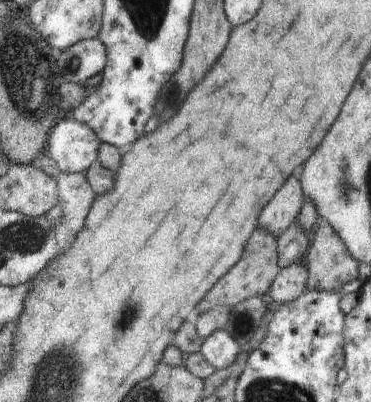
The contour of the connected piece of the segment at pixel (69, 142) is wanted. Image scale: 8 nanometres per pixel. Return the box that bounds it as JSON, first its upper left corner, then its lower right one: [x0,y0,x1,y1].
[46,120,100,173]

